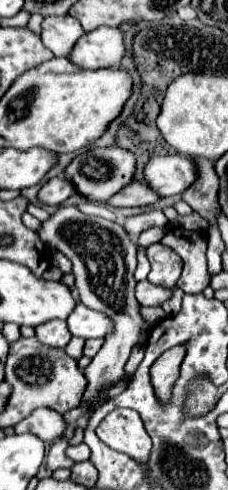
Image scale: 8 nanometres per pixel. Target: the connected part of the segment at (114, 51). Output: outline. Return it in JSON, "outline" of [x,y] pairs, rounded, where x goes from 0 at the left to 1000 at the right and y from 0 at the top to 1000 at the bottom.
{"outline":[[[439,53],[404,65],[377,65],[360,82],[325,94],[307,122],[351,139],[430,143],[430,139],[500,139],[526,135],[553,110],[544,65],[526,57]]]}

